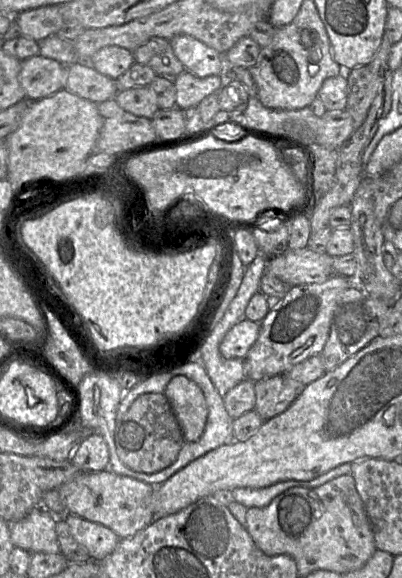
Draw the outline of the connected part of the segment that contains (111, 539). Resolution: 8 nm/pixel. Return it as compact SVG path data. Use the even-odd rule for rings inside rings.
M73 514L57 517L65 518L71 535L78 544L87 550L90 561L102 561L116 549L120 541L114 531L102 524Z

